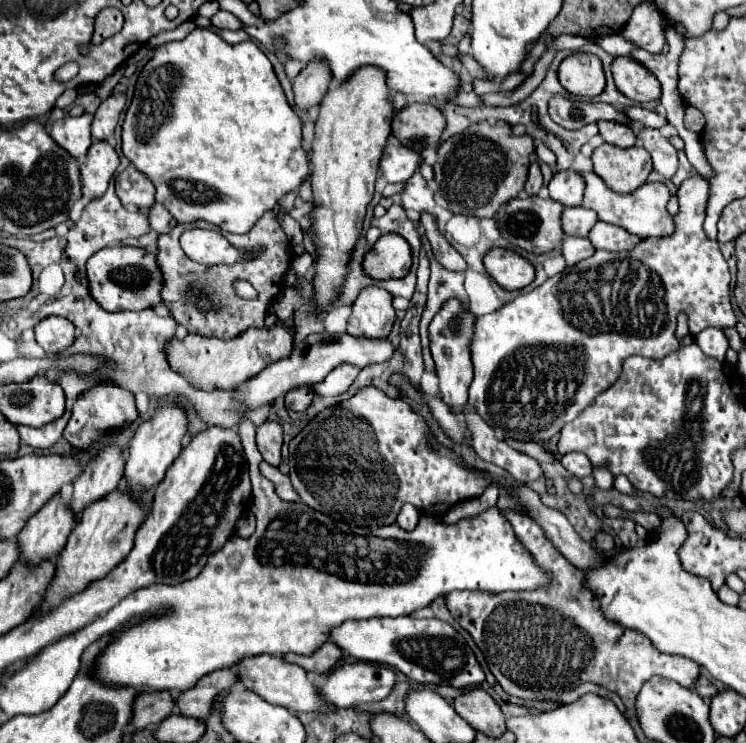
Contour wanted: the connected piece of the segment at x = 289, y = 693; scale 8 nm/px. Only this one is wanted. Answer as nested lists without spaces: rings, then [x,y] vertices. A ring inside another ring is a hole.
[[[253,655],[253,657],[245,657],[239,661],[237,669],[237,677],[239,683],[249,689],[255,691],[259,697],[263,697],[265,701],[273,703],[273,705],[283,705],[295,713],[299,711],[319,711],[319,709],[331,709],[329,705],[323,703],[321,695],[317,695],[315,685],[307,679],[307,673],[303,669],[299,669],[297,665],[285,663],[281,657],[273,657],[273,655]]]

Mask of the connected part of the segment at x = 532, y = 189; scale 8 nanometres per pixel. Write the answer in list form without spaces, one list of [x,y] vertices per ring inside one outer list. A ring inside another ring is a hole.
[[[533,161],[531,167],[529,167],[529,179],[525,183],[525,193],[527,195],[537,195],[539,189],[543,185],[543,177],[541,177],[541,169],[539,169],[539,163]]]

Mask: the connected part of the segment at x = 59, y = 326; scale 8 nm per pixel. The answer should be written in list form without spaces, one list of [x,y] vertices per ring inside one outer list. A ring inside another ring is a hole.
[[[45,317],[35,325],[35,341],[43,347],[45,353],[57,355],[75,341],[75,327],[69,319]]]

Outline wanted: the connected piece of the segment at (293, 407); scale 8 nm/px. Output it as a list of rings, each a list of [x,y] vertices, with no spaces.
[[[297,387],[295,391],[289,391],[285,395],[285,407],[289,411],[305,411],[313,401],[313,389],[311,387]]]

